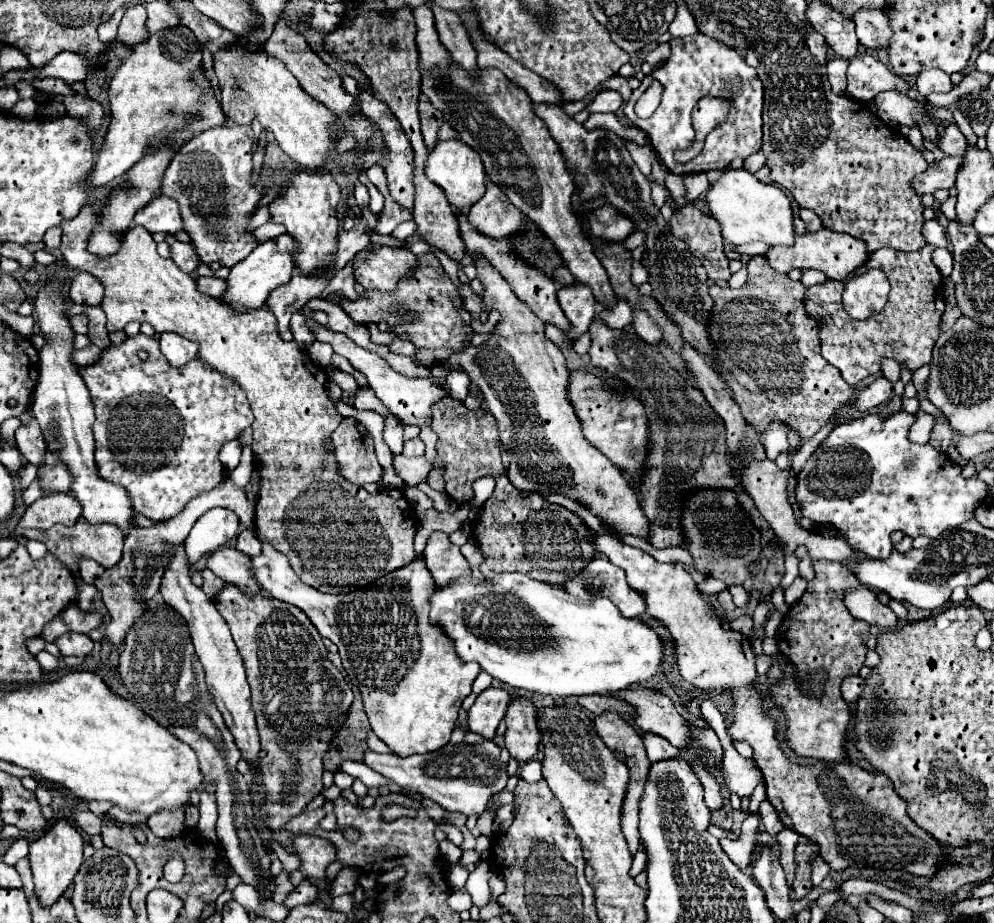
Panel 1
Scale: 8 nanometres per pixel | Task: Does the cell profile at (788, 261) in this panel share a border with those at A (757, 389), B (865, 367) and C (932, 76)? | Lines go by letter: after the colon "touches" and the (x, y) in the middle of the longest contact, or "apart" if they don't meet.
A: touches (772, 267)
B: touches (835, 279)
C: apart

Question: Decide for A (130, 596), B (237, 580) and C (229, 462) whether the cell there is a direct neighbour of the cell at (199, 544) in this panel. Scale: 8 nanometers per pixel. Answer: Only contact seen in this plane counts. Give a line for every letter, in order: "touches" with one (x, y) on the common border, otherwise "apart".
A: touches (210, 510)
B: touches (217, 549)
C: apart

